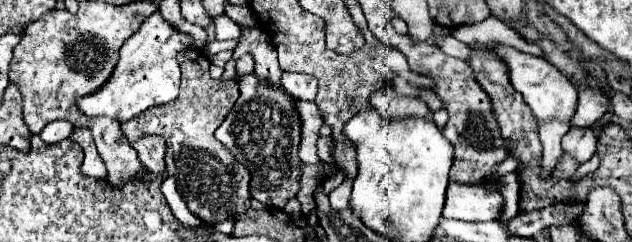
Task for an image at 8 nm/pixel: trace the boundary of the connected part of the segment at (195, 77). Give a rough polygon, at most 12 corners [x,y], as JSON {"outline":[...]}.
{"outline":[[180,53],[176,101],[122,123],[166,139],[166,167],[204,223],[250,209],[250,173],[214,137],[240,89]]}

